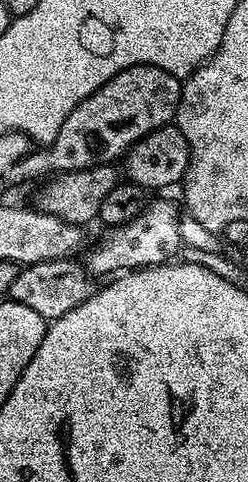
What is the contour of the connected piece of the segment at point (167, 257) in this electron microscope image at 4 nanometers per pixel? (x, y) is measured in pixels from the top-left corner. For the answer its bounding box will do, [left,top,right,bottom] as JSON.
[86,199,182,277]

